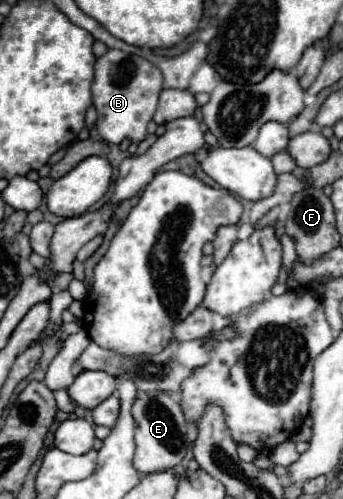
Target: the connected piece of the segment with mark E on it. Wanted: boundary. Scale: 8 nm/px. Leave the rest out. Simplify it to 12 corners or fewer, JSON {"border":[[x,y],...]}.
{"border":[[161,392],[133,404],[141,474],[175,468],[187,454],[187,420]]}

